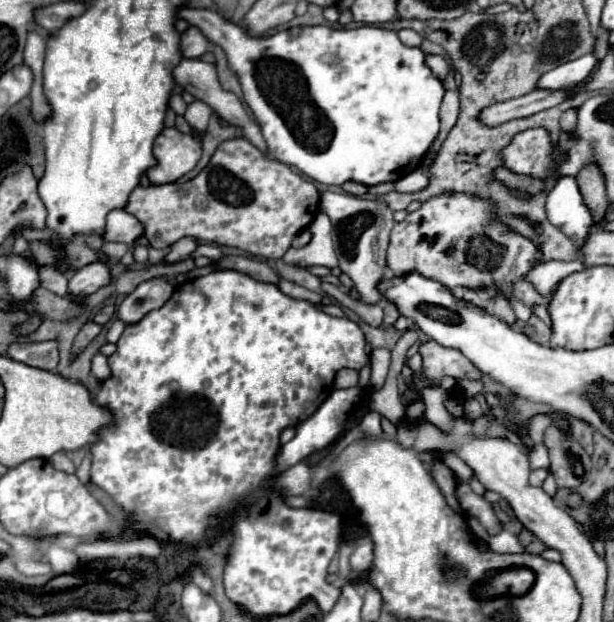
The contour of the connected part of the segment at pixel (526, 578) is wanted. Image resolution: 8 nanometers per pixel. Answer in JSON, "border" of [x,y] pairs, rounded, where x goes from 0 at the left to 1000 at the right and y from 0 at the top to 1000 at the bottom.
{"border":[[[858,913],[819,916],[790,936],[780,958],[816,958],[816,955],[849,958],[868,942],[868,932],[871,932],[871,926]]]}

